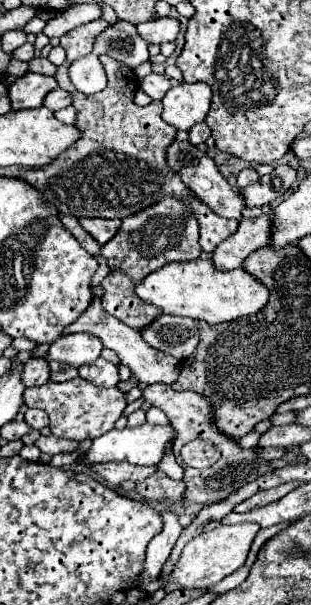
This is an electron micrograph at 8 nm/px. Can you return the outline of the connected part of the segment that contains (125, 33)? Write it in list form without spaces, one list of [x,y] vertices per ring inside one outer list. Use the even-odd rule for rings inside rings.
[[[119,21],[97,39],[97,47],[93,49],[97,55],[107,53],[113,55],[113,59],[127,63],[129,67],[137,67],[145,61],[149,61],[149,51],[147,51],[147,41],[141,39],[137,33],[137,27],[133,23]]]

